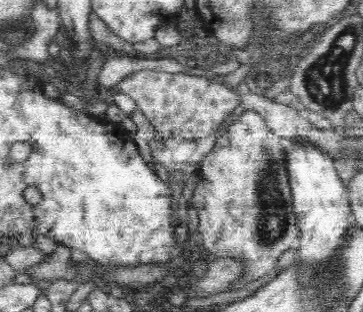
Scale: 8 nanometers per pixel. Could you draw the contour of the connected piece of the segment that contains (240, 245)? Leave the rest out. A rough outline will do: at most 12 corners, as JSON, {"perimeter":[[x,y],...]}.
{"perimeter":[[255,110],[197,165],[206,251],[242,289],[300,245],[293,143]]}

